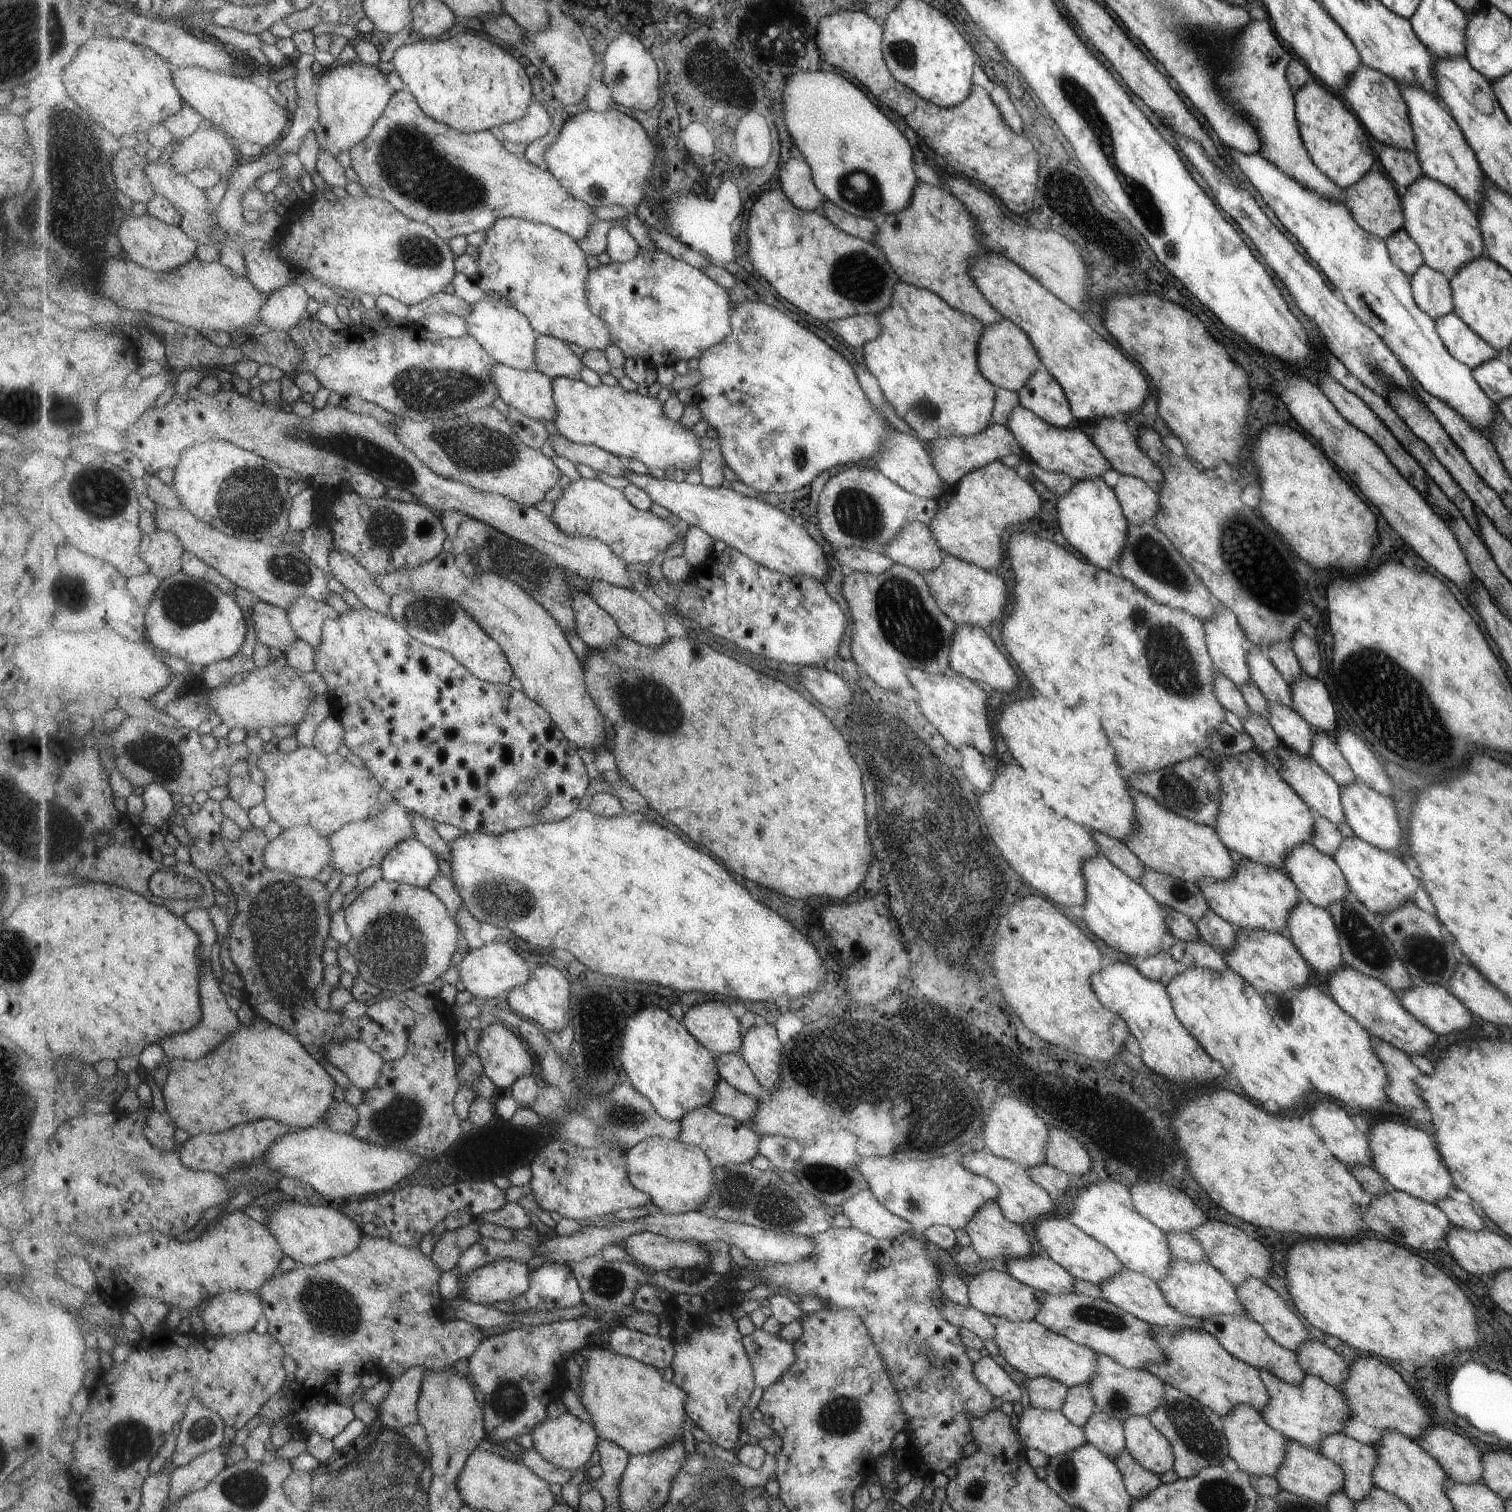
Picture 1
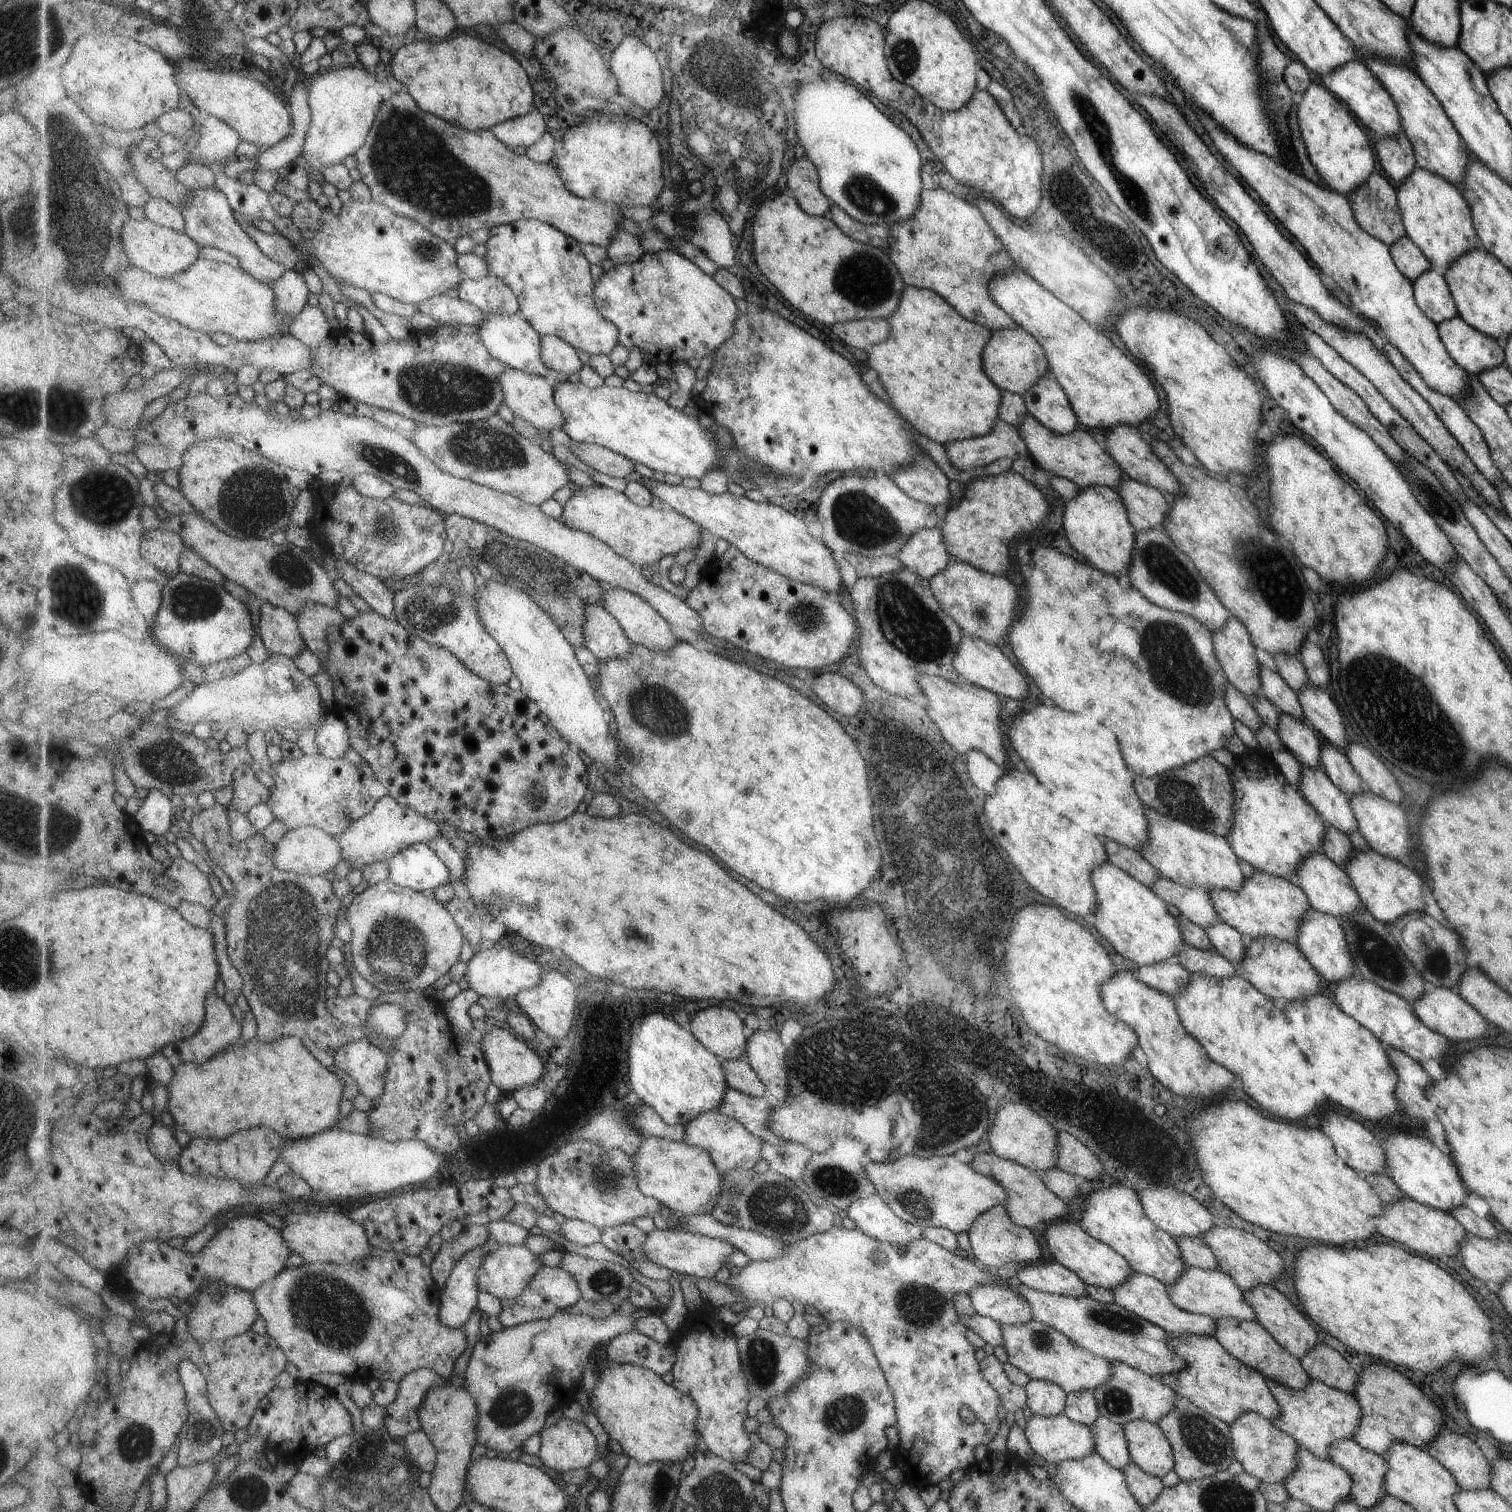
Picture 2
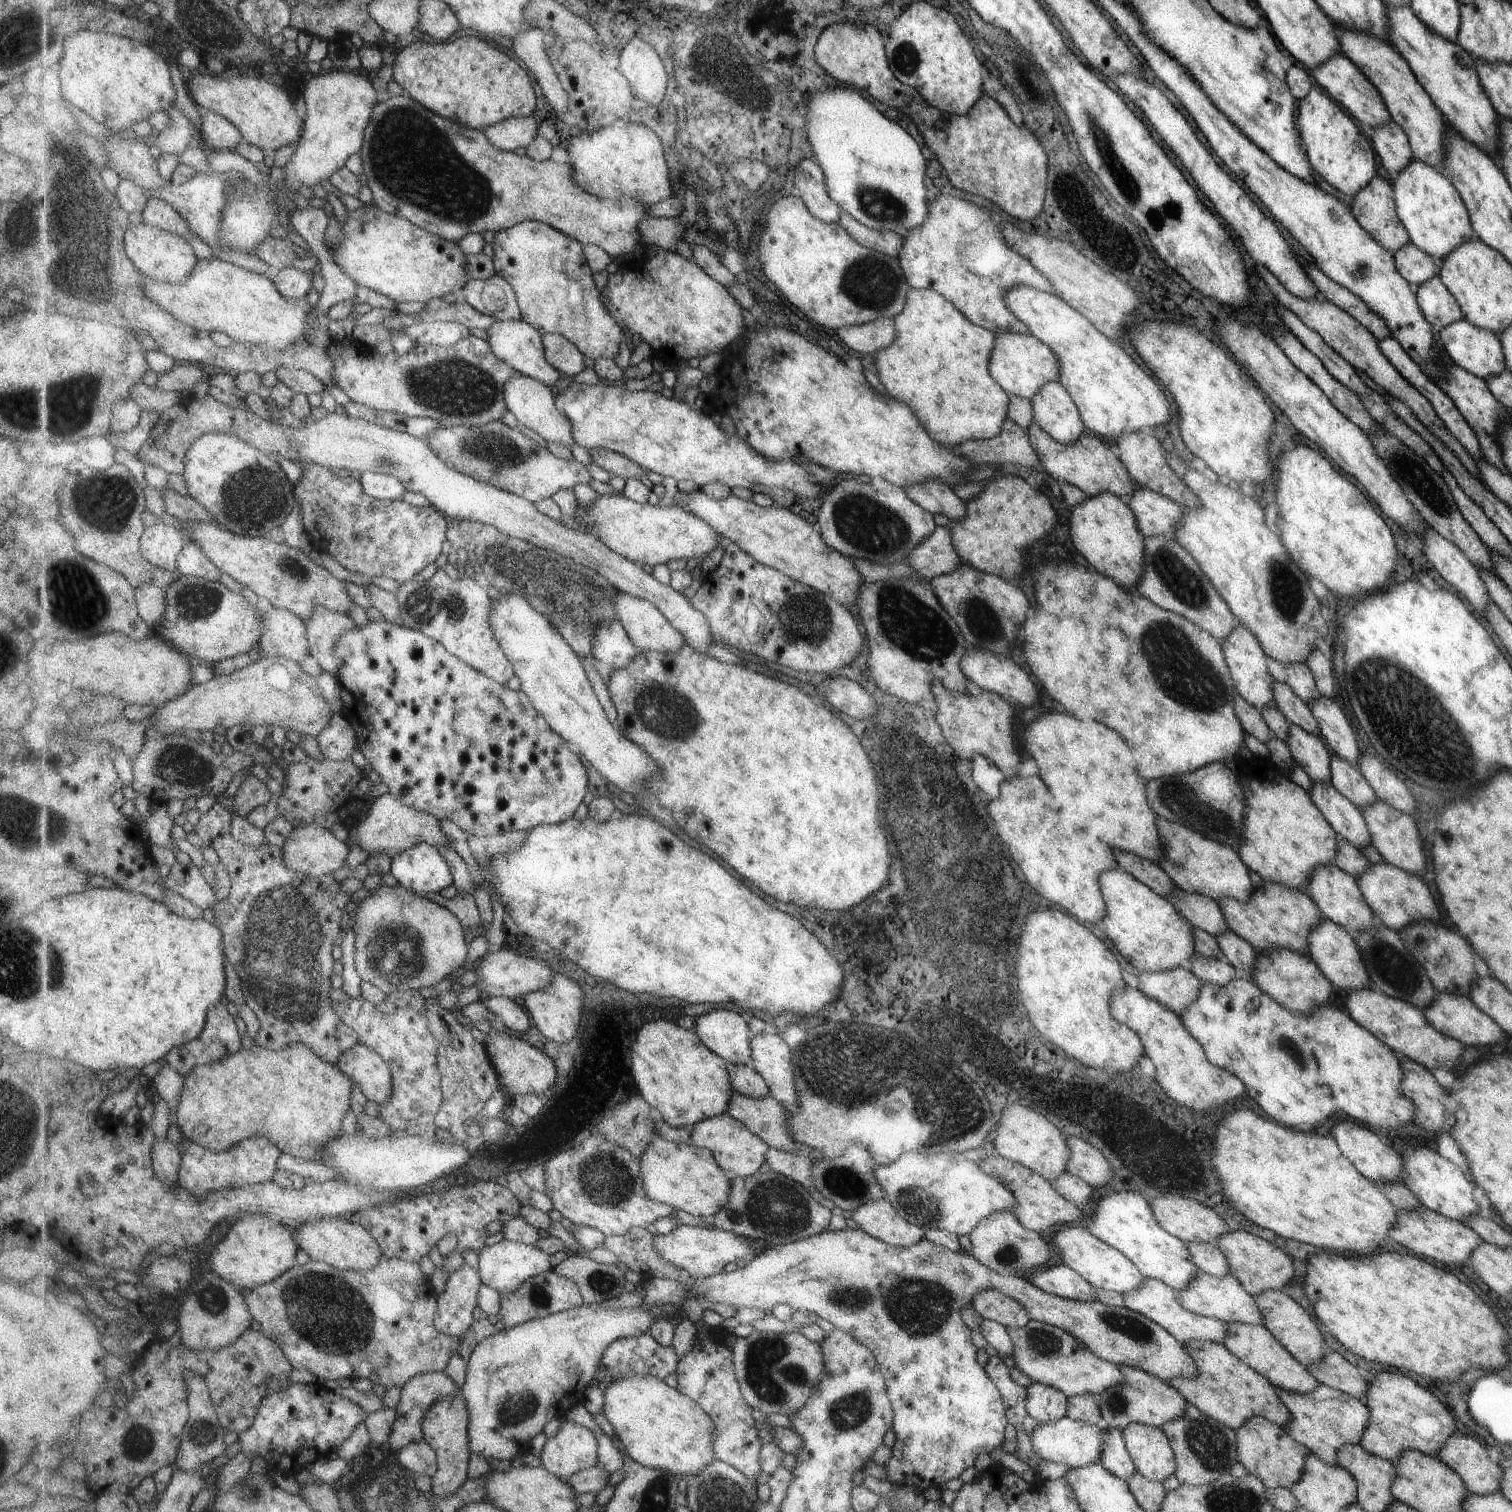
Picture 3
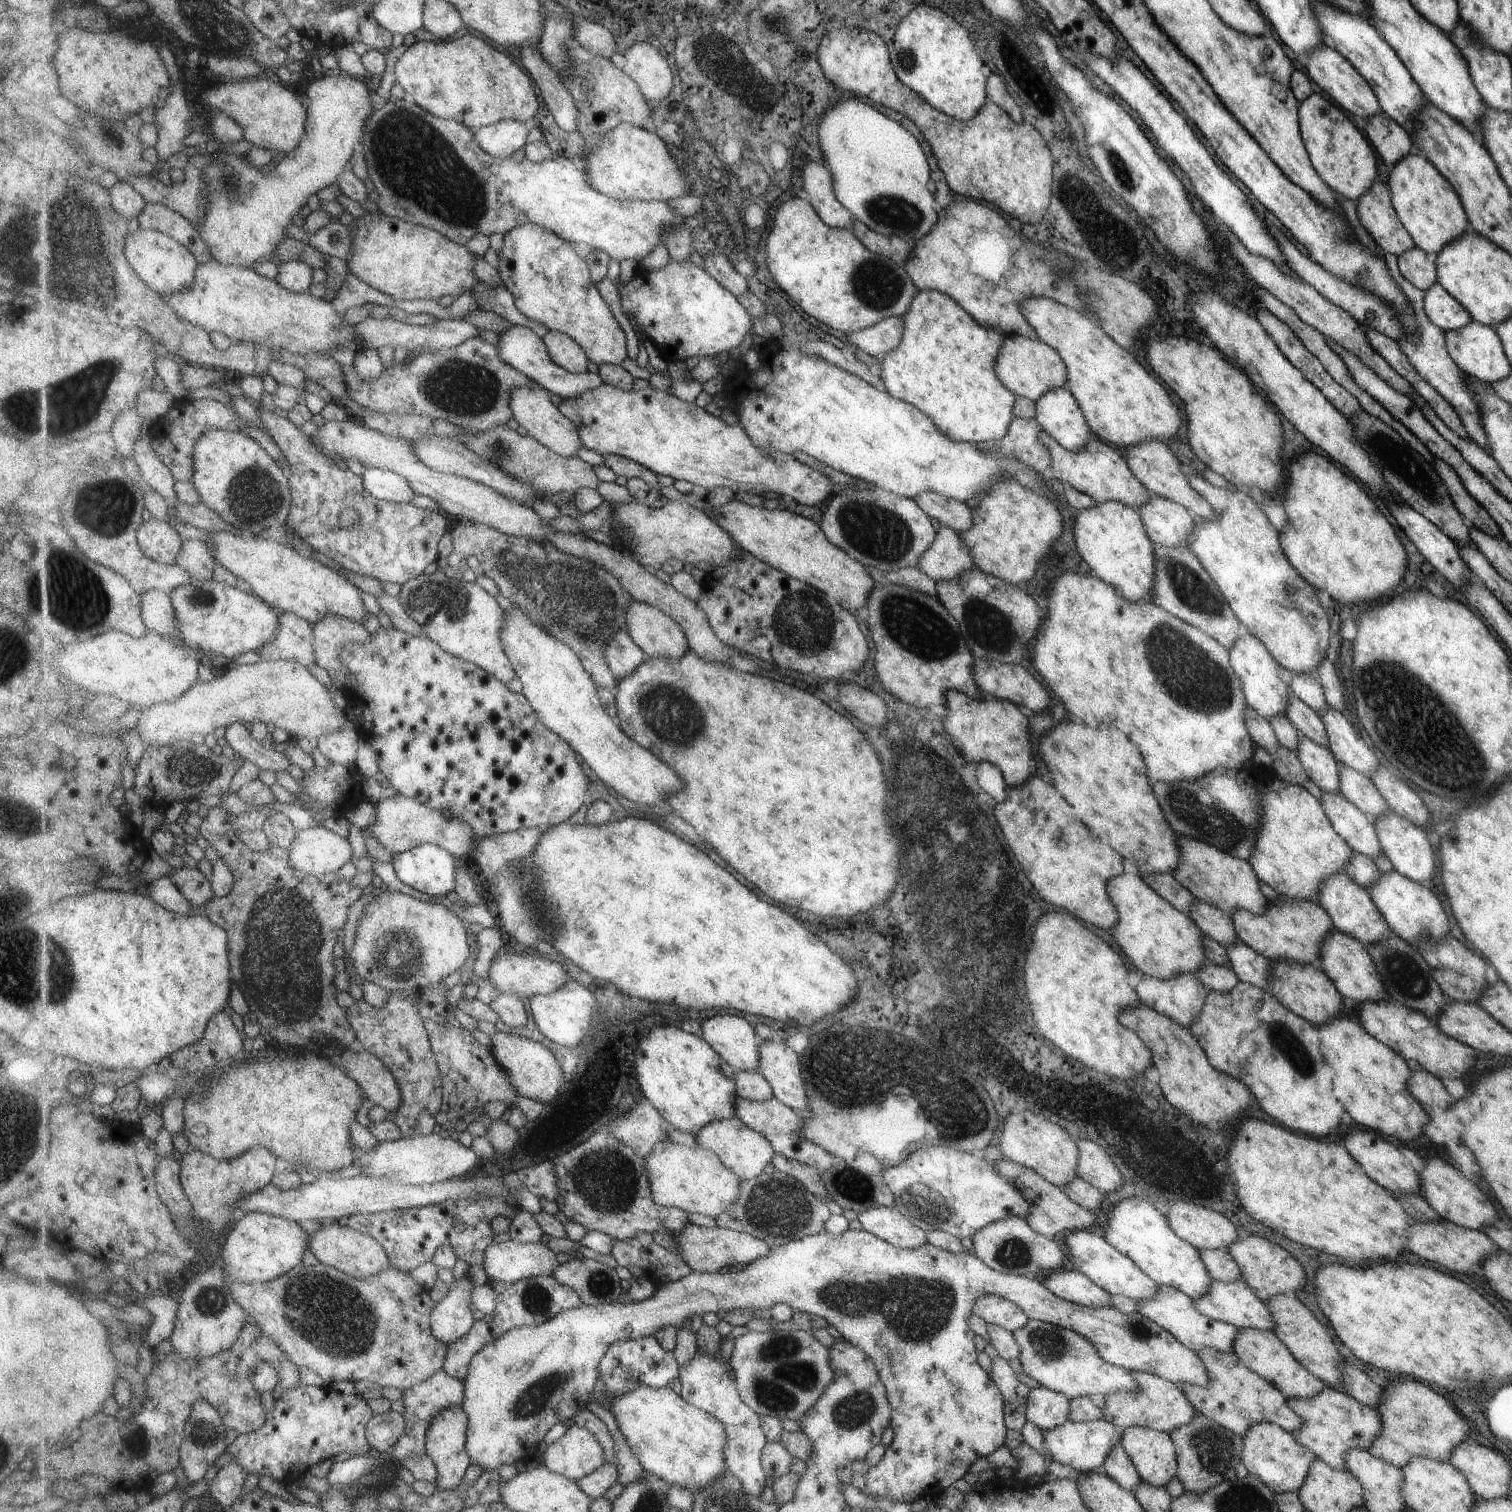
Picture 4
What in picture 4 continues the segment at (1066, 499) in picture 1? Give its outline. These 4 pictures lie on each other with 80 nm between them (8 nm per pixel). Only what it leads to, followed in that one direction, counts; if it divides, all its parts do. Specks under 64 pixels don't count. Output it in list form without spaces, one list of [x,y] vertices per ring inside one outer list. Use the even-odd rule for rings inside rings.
[[[1109,499],[1078,510],[1073,538],[1085,569],[1117,588],[1128,601],[1150,601],[1150,588],[1154,583],[1153,544],[1146,535],[1137,509]]]

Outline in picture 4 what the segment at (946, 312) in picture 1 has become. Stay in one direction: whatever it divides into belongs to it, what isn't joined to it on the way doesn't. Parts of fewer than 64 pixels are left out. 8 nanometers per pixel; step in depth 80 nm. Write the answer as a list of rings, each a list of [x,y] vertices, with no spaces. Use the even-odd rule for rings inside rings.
[[[921,289],[901,316],[902,335],[898,347],[880,357],[880,378],[886,393],[914,405],[927,414],[941,434],[959,442],[988,441],[1006,434],[1013,419],[1017,397],[994,374],[994,360],[1002,346],[1003,335],[983,327],[950,296],[939,291]]]

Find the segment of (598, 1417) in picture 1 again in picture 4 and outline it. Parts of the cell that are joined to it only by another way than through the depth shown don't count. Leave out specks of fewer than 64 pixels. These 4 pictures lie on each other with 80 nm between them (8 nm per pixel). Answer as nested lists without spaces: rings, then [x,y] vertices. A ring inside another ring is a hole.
[[[641,1385],[631,1392],[616,1396],[613,1398],[612,1410],[631,1450],[639,1458],[647,1474],[660,1476],[673,1487],[685,1487],[697,1492],[705,1485],[711,1486],[712,1480],[718,1479],[721,1473],[729,1469],[724,1456],[729,1440],[726,1426],[709,1411],[691,1404],[668,1385]]]

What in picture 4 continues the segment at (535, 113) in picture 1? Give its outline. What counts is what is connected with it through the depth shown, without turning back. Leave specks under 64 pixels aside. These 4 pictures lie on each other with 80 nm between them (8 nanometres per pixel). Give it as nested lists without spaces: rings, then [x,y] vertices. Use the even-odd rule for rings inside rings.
[[[505,119],[475,130],[480,145],[496,157],[510,157],[527,146],[530,123]]]

